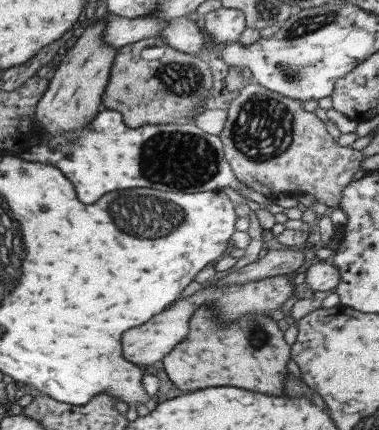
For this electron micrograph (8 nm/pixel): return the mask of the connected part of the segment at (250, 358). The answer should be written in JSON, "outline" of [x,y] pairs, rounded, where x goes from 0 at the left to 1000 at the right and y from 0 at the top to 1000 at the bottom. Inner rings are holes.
{"outline":[[[520,714],[504,733],[499,781],[488,800],[472,800],[456,819],[430,833],[435,867],[446,870],[451,888],[478,907],[530,907],[551,898],[625,898],[646,907],[673,907],[694,916],[747,921],[747,888],[757,874],[757,837],[763,837],[763,800],[747,791],[747,770],[734,760],[734,747],[710,733],[657,730],[615,747],[615,753],[583,758],[557,714]]]}

